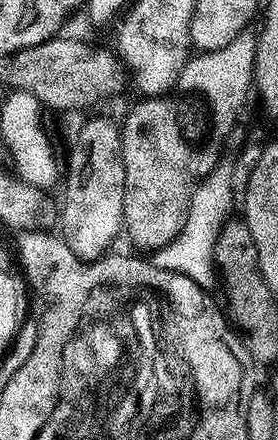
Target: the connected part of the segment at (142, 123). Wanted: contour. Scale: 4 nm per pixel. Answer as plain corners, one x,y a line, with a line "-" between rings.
161,96
139,100
139,105
130,109
126,122
121,122
122,158
124,159
124,222
125,236
130,236
134,245
142,249
155,251
164,248
184,227
189,211
191,190
186,186
186,150
178,140
181,133
180,117
170,101
162,101

